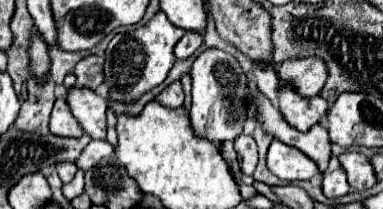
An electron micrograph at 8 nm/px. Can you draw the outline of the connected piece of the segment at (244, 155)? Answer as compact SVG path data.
M240 134L234 140L234 148L238 152L238 162L244 174L252 174L258 162L258 150L256 150L256 140L248 134Z

